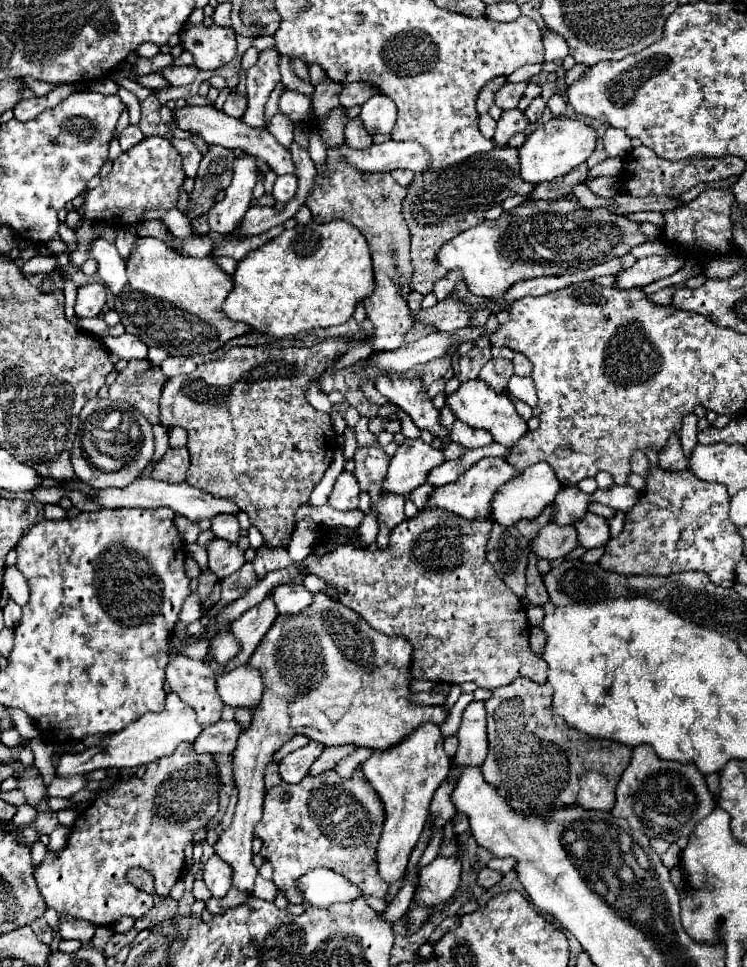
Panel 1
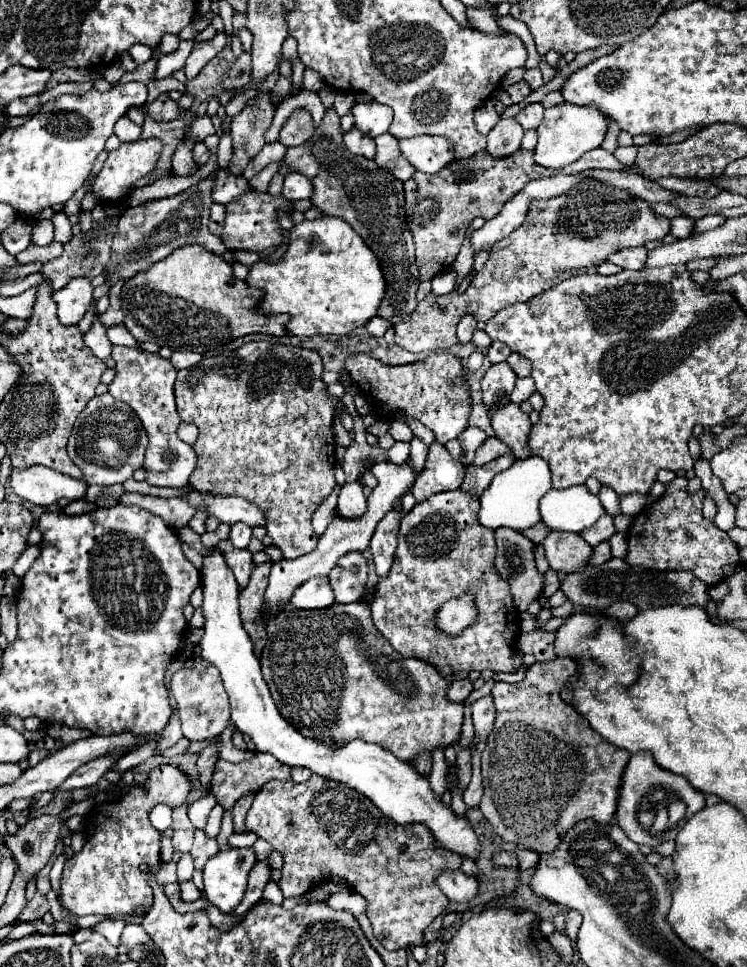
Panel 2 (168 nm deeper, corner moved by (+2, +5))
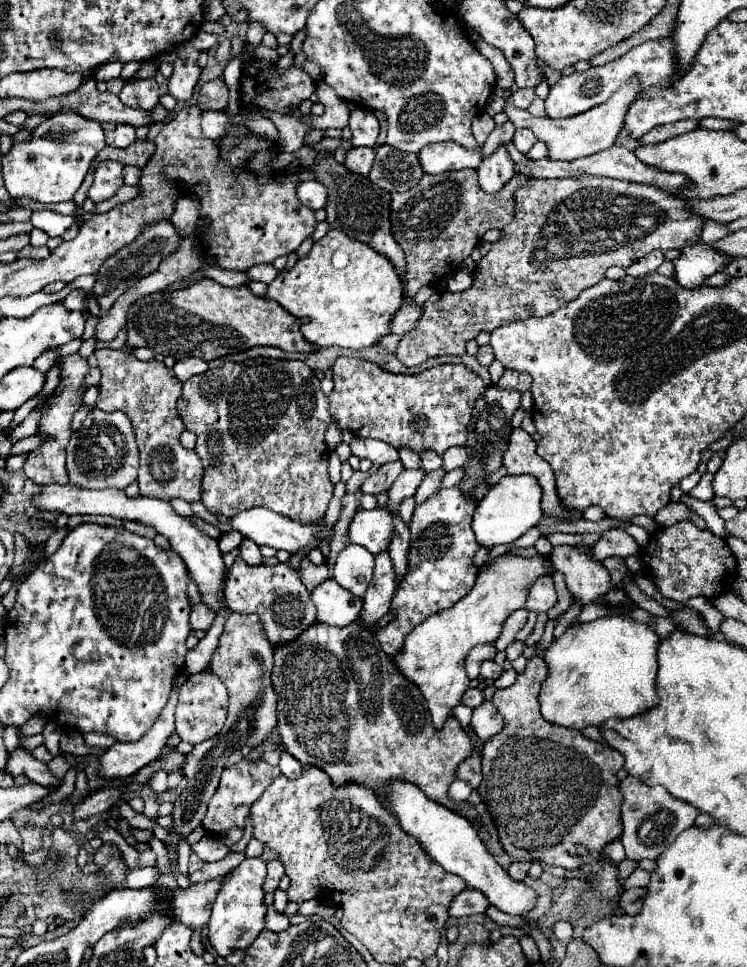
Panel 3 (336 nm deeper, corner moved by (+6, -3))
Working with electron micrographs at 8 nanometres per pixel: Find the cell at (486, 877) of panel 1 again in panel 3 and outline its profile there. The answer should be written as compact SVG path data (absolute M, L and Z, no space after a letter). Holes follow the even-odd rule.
M524 860L524 862L512 862L512 864L510 864L510 868L508 868L510 878L512 878L512 880L522 882L522 880L524 880L524 876L528 874L530 864L532 864L532 862L528 862L528 860Z

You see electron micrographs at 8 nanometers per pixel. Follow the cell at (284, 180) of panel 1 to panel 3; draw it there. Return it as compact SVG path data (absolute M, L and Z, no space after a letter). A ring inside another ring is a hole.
M314 180L310 182L300 182L298 184L298 192L296 192L296 198L306 204L308 208L312 210L318 210L318 208L324 208L326 206L326 188Z

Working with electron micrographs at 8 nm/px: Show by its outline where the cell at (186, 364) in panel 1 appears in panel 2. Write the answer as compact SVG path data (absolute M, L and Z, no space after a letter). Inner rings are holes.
M174 352L170 362L174 364L176 370L182 370L182 368L188 368L188 366L194 366L202 360L202 354L198 352Z

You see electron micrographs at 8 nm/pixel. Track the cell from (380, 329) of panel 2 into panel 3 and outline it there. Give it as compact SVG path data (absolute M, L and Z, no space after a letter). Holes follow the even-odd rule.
M414 302L402 304L402 308L394 314L390 322L390 334L398 334L398 336L406 334L414 326L414 322L420 318L420 312L422 308L418 308Z

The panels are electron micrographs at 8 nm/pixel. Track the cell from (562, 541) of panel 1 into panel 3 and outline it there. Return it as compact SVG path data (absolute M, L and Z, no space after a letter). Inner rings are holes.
M556 546L550 560L558 572L564 574L566 586L580 604L600 602L612 588L610 576L602 562L592 560L584 550L574 546Z

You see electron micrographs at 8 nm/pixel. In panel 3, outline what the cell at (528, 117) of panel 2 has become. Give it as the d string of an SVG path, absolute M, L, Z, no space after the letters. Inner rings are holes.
M518 128L512 142L518 148L518 152L526 154L536 144L536 136L534 136L534 132L530 132L530 128Z

